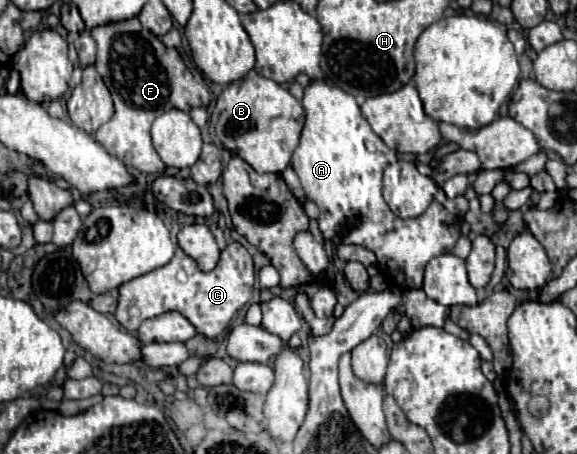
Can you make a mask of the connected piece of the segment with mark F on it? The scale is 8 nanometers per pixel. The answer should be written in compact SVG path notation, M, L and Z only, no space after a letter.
M138 18L98 26L90 34L98 44L94 66L112 92L116 108L112 120L96 130L96 140L110 154L116 154L126 166L138 168L146 174L160 174L166 166L156 154L150 140L152 122L172 108L180 108L184 112L190 112L198 106L208 108L210 92L204 84L198 84L194 80L192 72L184 66L178 50L166 48L158 36L148 32L140 24Z

